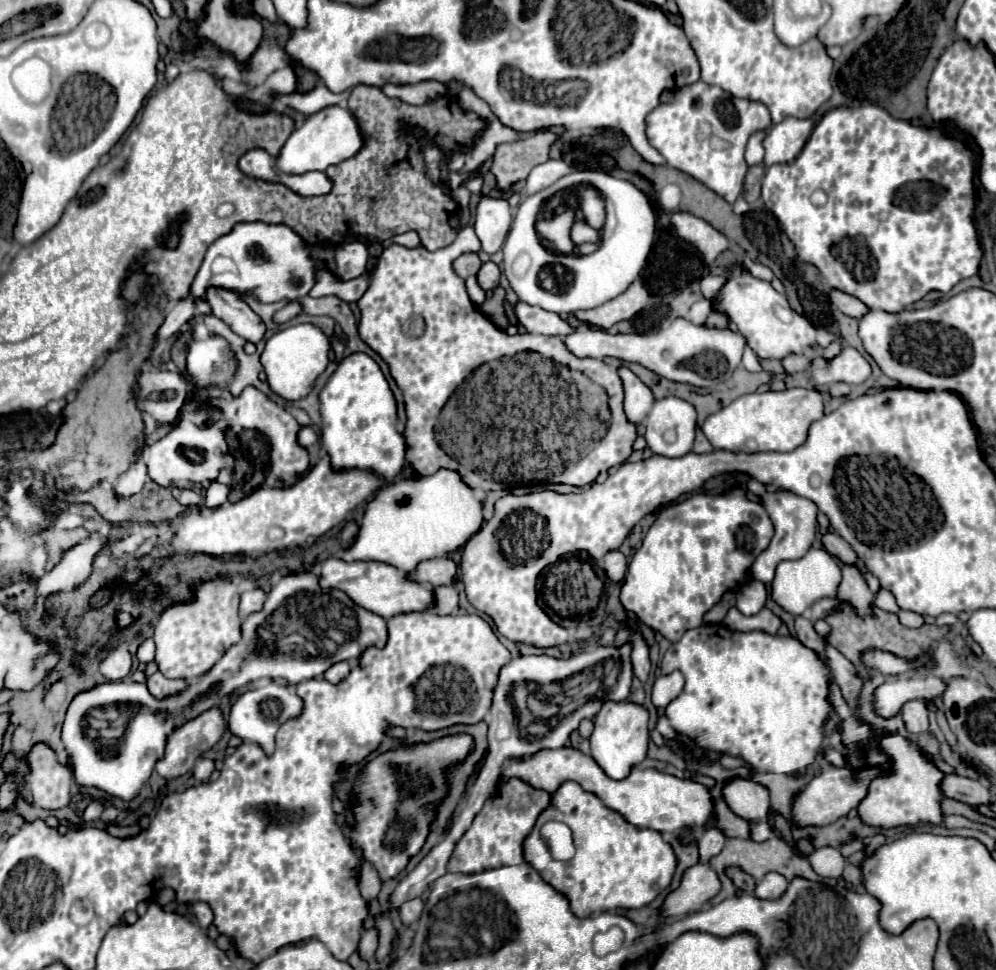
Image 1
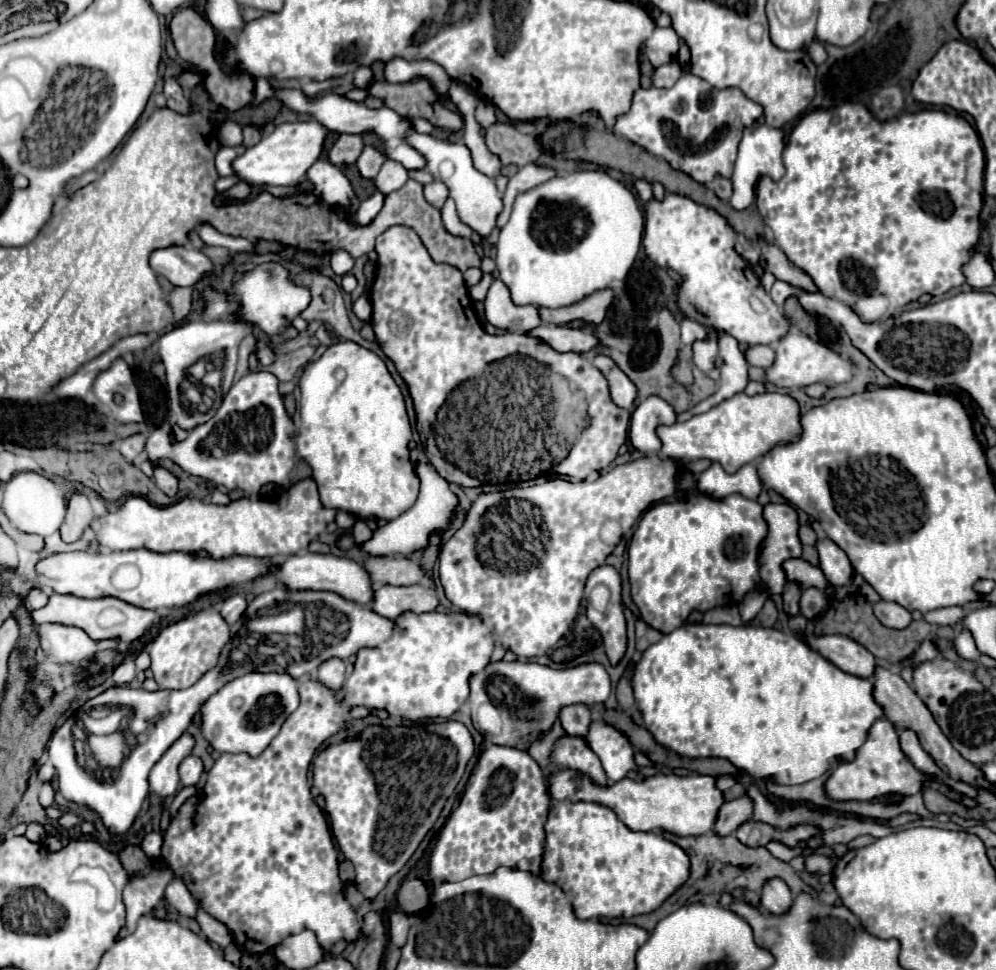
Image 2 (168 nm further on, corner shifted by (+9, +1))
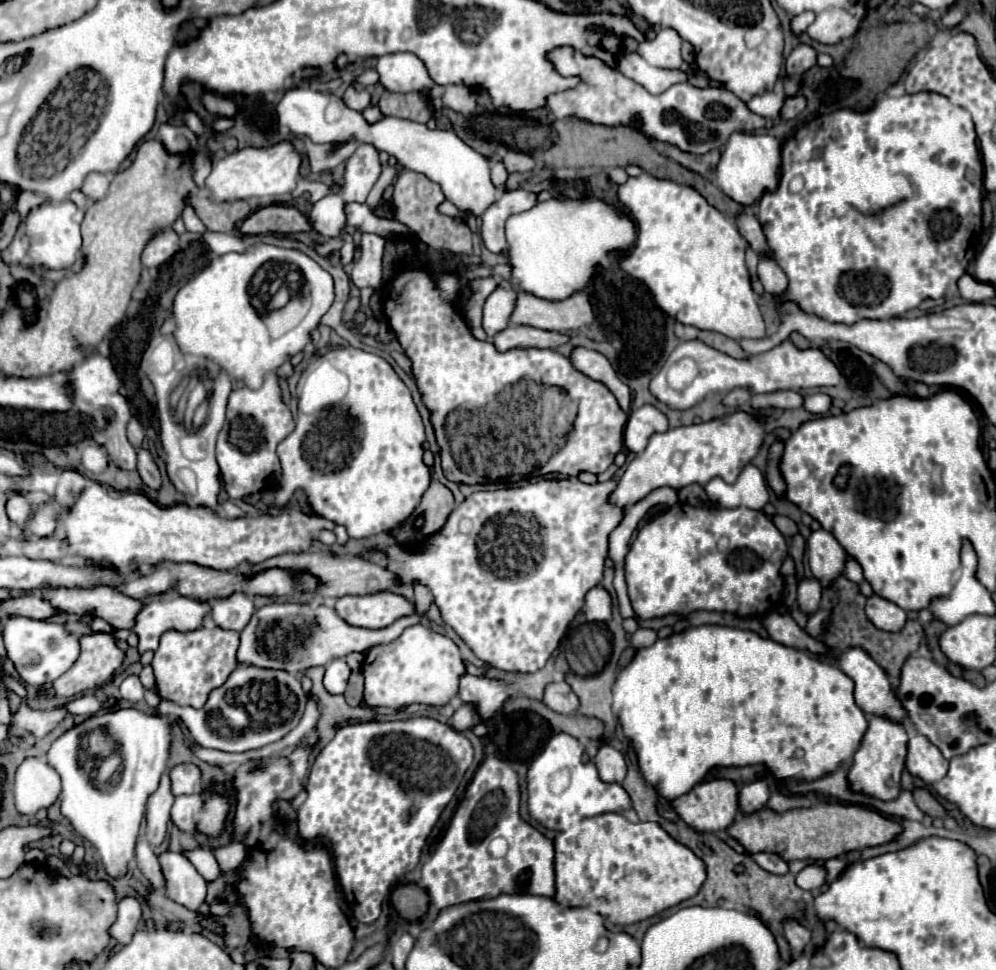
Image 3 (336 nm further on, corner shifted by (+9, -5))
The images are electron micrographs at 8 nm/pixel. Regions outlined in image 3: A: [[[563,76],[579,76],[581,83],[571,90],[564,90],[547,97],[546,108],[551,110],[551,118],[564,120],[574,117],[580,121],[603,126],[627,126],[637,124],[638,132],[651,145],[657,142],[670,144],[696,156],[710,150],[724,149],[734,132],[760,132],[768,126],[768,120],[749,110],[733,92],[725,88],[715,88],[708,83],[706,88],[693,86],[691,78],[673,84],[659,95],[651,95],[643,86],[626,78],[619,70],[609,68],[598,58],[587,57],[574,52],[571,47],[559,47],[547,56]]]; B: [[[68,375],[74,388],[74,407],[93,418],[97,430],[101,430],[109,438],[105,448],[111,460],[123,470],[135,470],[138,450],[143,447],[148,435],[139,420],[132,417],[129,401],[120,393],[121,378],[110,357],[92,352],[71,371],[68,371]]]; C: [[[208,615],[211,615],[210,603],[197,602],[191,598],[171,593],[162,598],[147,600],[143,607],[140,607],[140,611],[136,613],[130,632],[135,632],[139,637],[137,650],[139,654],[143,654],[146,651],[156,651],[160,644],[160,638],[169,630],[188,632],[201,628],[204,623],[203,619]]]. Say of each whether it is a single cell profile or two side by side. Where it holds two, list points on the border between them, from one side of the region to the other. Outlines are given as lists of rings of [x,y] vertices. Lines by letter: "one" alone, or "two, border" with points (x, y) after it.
A: one
B: two, border (132, 417), (127, 422), (125, 435), (127, 441), (137, 451)
C: one

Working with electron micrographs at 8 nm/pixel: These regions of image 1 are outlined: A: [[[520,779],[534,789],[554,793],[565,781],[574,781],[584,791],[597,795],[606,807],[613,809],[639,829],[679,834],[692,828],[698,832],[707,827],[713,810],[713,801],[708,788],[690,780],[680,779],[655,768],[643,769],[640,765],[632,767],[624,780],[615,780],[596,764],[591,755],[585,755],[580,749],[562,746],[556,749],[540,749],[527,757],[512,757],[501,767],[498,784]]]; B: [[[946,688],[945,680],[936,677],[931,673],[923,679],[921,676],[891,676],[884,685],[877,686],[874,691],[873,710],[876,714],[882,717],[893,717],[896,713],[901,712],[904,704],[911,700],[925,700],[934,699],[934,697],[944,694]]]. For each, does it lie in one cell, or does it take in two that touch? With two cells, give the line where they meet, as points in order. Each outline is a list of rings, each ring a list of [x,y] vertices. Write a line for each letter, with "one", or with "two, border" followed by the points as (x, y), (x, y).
A: one
B: one

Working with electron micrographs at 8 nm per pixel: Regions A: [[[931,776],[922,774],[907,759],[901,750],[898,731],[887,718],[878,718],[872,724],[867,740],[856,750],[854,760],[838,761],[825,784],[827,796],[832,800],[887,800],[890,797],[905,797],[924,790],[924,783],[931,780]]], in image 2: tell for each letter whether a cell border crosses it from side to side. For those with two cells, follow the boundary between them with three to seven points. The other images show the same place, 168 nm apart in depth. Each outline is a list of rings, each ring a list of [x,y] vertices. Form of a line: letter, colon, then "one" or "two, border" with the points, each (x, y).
A: one

